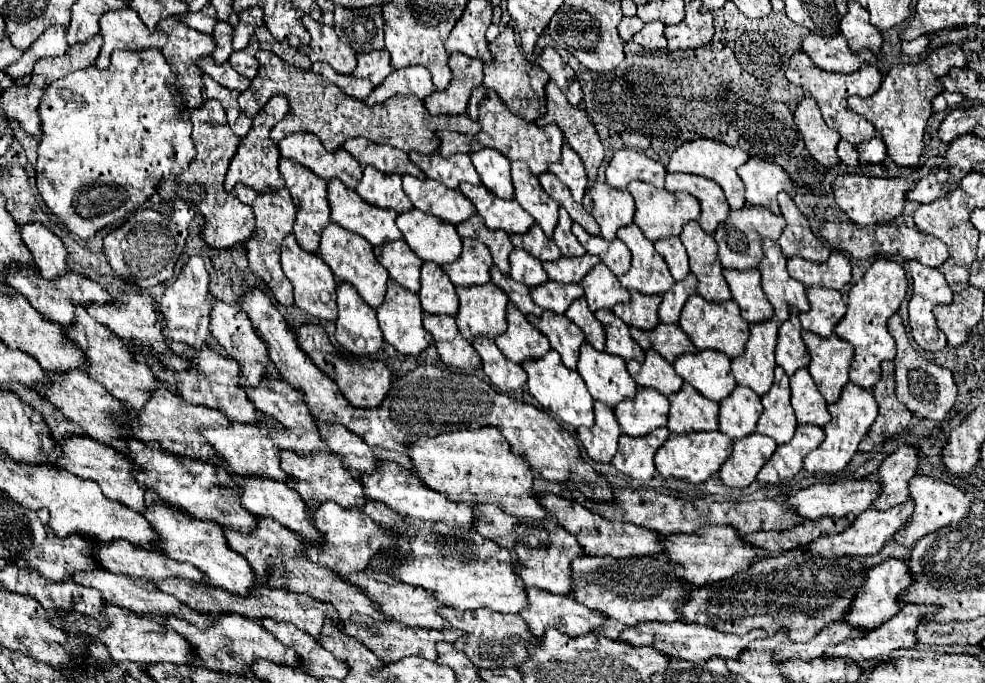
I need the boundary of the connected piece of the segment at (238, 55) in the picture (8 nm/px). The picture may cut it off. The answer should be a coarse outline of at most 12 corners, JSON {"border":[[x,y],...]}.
{"border":[[253,37],[245,49],[231,53],[231,67],[253,79],[259,43]]}

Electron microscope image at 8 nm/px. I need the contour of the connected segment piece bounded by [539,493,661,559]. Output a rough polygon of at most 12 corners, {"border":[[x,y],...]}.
{"border":[[539,495],[587,555],[661,555],[661,535],[607,521],[571,497]]}

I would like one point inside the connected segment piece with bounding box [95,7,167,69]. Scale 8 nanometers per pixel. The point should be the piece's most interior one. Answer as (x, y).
(122, 29)

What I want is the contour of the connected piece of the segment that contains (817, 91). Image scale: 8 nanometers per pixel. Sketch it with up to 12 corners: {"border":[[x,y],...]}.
{"border":[[803,51],[789,59],[787,79],[811,91],[831,129],[851,145],[875,127],[847,109],[849,95],[871,97],[881,73],[817,69]]}

